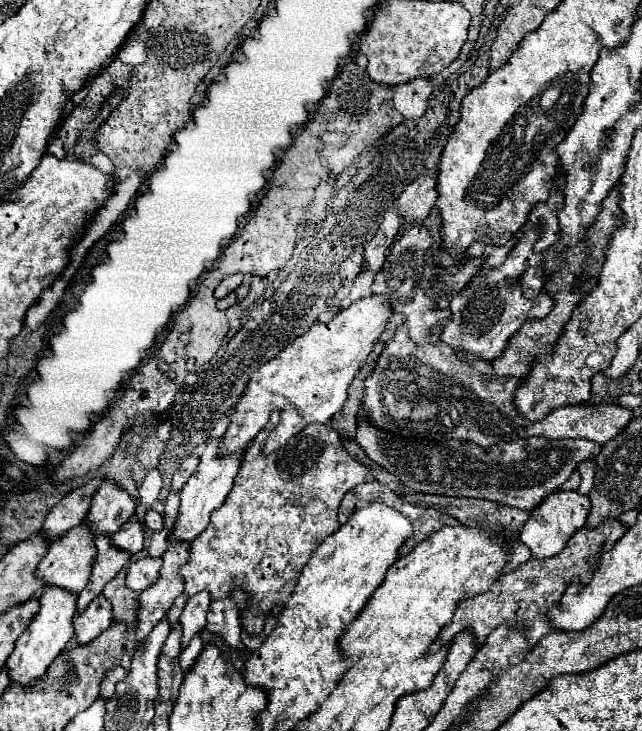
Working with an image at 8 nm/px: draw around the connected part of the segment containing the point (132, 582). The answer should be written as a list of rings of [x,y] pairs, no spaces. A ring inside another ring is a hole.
[[[145,556],[145,558],[137,560],[137,562],[133,562],[129,566],[129,572],[127,572],[127,586],[131,590],[137,590],[137,592],[145,590],[159,576],[161,564],[163,564],[163,560],[153,558],[153,556]]]

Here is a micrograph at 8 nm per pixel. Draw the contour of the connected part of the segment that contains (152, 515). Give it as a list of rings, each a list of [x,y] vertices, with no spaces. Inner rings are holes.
[[[149,510],[147,516],[145,516],[145,524],[153,530],[153,532],[161,532],[165,526],[163,526],[163,516],[155,510]]]

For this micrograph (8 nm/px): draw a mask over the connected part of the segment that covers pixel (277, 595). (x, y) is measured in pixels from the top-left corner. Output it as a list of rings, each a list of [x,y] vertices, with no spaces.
[[[307,426],[293,436],[287,446],[267,456],[263,454],[263,446],[265,442],[259,438],[247,446],[247,456],[243,457],[241,470],[235,476],[235,484],[227,500],[211,514],[207,530],[203,530],[203,534],[199,534],[199,538],[195,538],[191,544],[189,562],[181,566],[185,592],[189,596],[207,590],[211,592],[211,600],[219,600],[229,596],[235,586],[247,590],[251,600],[249,608],[241,616],[241,624],[251,634],[259,634],[271,610],[291,598],[297,578],[301,576],[301,570],[309,562],[311,554],[339,528],[337,510],[343,496],[357,484],[373,482],[371,470],[347,454],[337,430],[331,426]]]

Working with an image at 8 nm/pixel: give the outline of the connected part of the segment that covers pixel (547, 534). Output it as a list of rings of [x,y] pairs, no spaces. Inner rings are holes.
[[[557,490],[555,494],[547,496],[539,506],[535,506],[535,510],[531,510],[531,518],[525,522],[523,530],[519,532],[519,538],[531,550],[533,556],[555,556],[563,550],[573,532],[577,532],[587,522],[589,510],[591,502],[585,494],[577,490]]]

